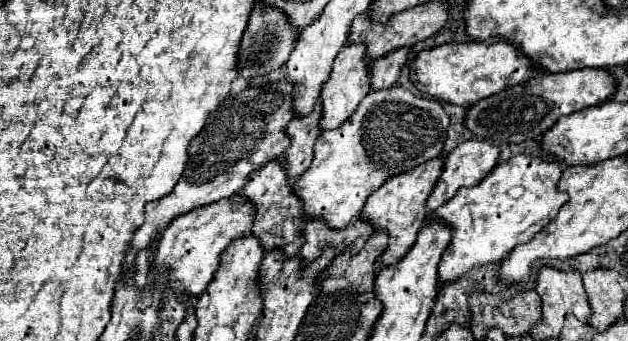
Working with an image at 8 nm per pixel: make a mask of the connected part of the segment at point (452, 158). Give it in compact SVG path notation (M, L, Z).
M468 140L458 144L444 160L440 180L436 182L432 194L428 196L426 208L434 212L444 202L448 202L458 188L480 184L496 166L498 148L488 142Z

